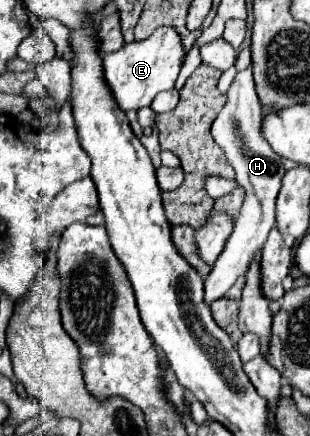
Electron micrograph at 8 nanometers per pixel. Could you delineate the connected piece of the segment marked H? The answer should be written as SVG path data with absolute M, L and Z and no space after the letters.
M252 64L246 70L236 74L226 96L228 96L228 102L212 124L212 136L216 144L224 150L232 168L236 170L236 182L246 190L246 198L244 198L240 216L236 218L234 232L226 242L224 252L218 256L214 268L204 280L204 302L206 304L212 304L214 300L224 298L226 292L236 282L236 278L248 272L248 264L252 262L252 256L256 256L256 252L264 246L268 232L274 226L274 202L282 186L280 184L282 176L286 172L282 158L270 148L270 144L260 134L262 108L260 108L260 98L256 96Z

